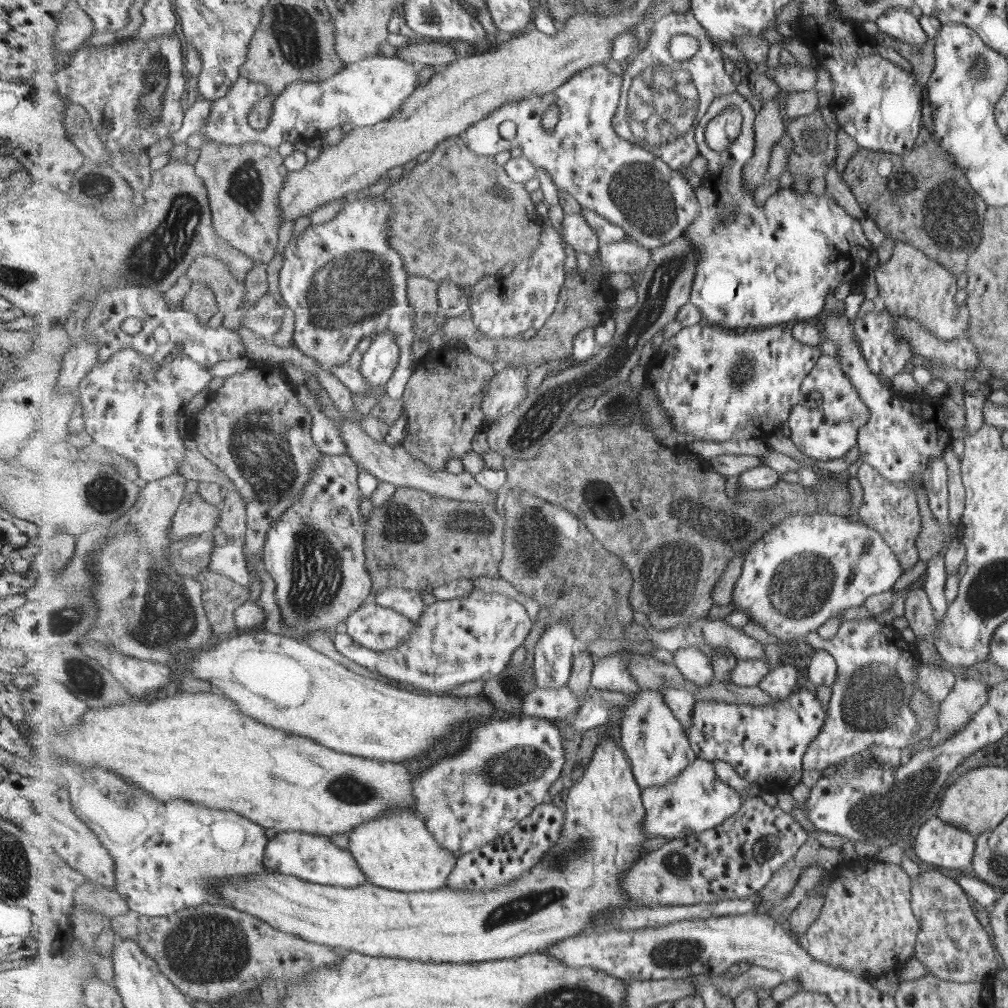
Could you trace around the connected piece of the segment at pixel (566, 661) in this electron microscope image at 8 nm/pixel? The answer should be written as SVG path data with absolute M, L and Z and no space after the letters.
M565 622L544 632L534 652L534 678L539 689L559 690L570 682L575 653L580 645Z

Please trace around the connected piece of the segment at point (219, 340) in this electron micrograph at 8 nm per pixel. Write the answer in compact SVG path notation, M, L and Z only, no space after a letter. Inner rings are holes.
M121 284L115 290L109 290L99 296L95 312L89 316L85 340L99 344L98 362L109 362L114 354L123 348L135 348L141 354L189 354L195 362L206 368L225 362L246 358L247 346L236 331L226 326L211 328L207 324L199 324L196 315L183 310L180 304L169 304L165 301L164 292L153 292L141 284ZM131 318L141 318L143 325L139 332L131 335L121 330L121 324Z

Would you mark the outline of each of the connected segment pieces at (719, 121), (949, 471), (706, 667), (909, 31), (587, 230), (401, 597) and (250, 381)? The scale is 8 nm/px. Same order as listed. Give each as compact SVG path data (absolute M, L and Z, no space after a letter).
M729 106L711 120L706 129L706 142L715 151L725 151L739 138L744 117L737 106Z
M951 446L943 449L943 458L946 466L947 512L949 524L958 527L965 504L965 492L961 482L960 460L951 451Z
M681 648L674 653L673 665L693 683L707 687L713 678L713 666L708 652L699 648Z
M901 6L887 8L875 21L879 34L885 33L895 39L921 45L927 41L927 36L922 27L917 24L917 18L913 18L907 9Z
M567 214L563 220L563 234L565 240L577 252L594 256L599 252L601 241L597 232L589 226L585 216L580 214Z
M391 587L376 592L376 595L372 595L371 601L377 605L398 611L415 623L420 620L426 606L423 598L418 596L417 593L399 587Z
M268 364L267 369L247 368L242 373L233 374L224 379L222 387L214 393L209 404L199 411L196 417L195 436L197 449L201 451L224 474L231 478L235 488L243 494L247 502L248 530L244 552L251 574L250 601L258 603L263 592L263 580L255 570L255 560L263 558L263 548L267 542L267 532L283 513L291 509L306 486L311 482L311 476L319 468L323 453L318 449L312 436L313 415L307 411L297 396L295 386L288 381L285 372L276 365Z

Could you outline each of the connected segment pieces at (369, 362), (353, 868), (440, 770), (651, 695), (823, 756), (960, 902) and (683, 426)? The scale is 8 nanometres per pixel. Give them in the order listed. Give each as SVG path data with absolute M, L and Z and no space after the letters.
M383 330L383 333L374 338L369 350L362 355L359 368L361 374L367 378L367 384L371 388L379 388L391 380L400 358L401 346L399 342L395 342L393 332Z
M277 832L267 845L264 866L274 873L305 879L315 884L355 888L369 882L350 849L339 848L330 838L321 834Z
M533 716L482 721L474 732L470 730L470 741L451 755L439 757L435 764L415 776L414 809L443 847L457 853L459 858L504 837L529 817L536 806L547 802L549 790L561 778L567 762L561 726L556 723L556 720Z
M642 687L639 693L625 711L621 725L621 746L626 750L626 756L633 766L636 781L642 789L651 786L671 784L691 763L698 760L698 755L692 749L687 730L674 716L665 693L659 689Z
M876 614L860 620L843 620L831 639L823 639L817 632L803 638L813 650L829 652L837 662L838 676L828 704L828 715L822 732L809 745L804 768L824 770L833 762L859 757L868 753L873 742L905 751L909 734L915 730L915 718L905 708L909 696L909 670L913 664L913 650L895 634L895 630Z
M929 870L918 874L911 885L911 906L915 918L919 918L919 933L915 945L915 960L925 966L929 976L956 983L991 982L997 970L996 952L991 942L989 932L979 925L973 909L969 906L967 896L959 884L952 878L947 878L939 871Z
M703 323L695 326L688 326L679 329L675 337L664 340L660 349L656 351L651 358L651 362L646 366L645 380L646 385L650 386L654 394L661 402L663 412L671 418L671 422L675 424L675 430L685 432L690 440L701 440L701 442L729 442L729 440L751 440L758 438L766 440L775 428L780 430L781 424L785 424L790 420L791 412L796 404L804 398L802 395L802 387L808 374L818 364L818 360L822 357L821 350L818 346L802 343L794 337L792 328L787 325L771 325L764 328L752 327L742 331L732 329L717 329L711 324Z

